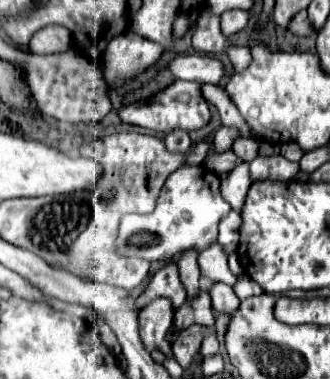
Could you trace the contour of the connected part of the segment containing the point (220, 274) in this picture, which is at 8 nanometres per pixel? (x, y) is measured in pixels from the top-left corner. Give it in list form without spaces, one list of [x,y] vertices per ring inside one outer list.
[[[215,243],[213,247],[209,247],[209,251],[205,251],[205,255],[199,255],[197,259],[199,269],[201,269],[201,277],[205,277],[211,283],[227,283],[227,285],[235,285],[237,277],[229,271],[227,267],[227,257],[221,251],[219,243]]]

